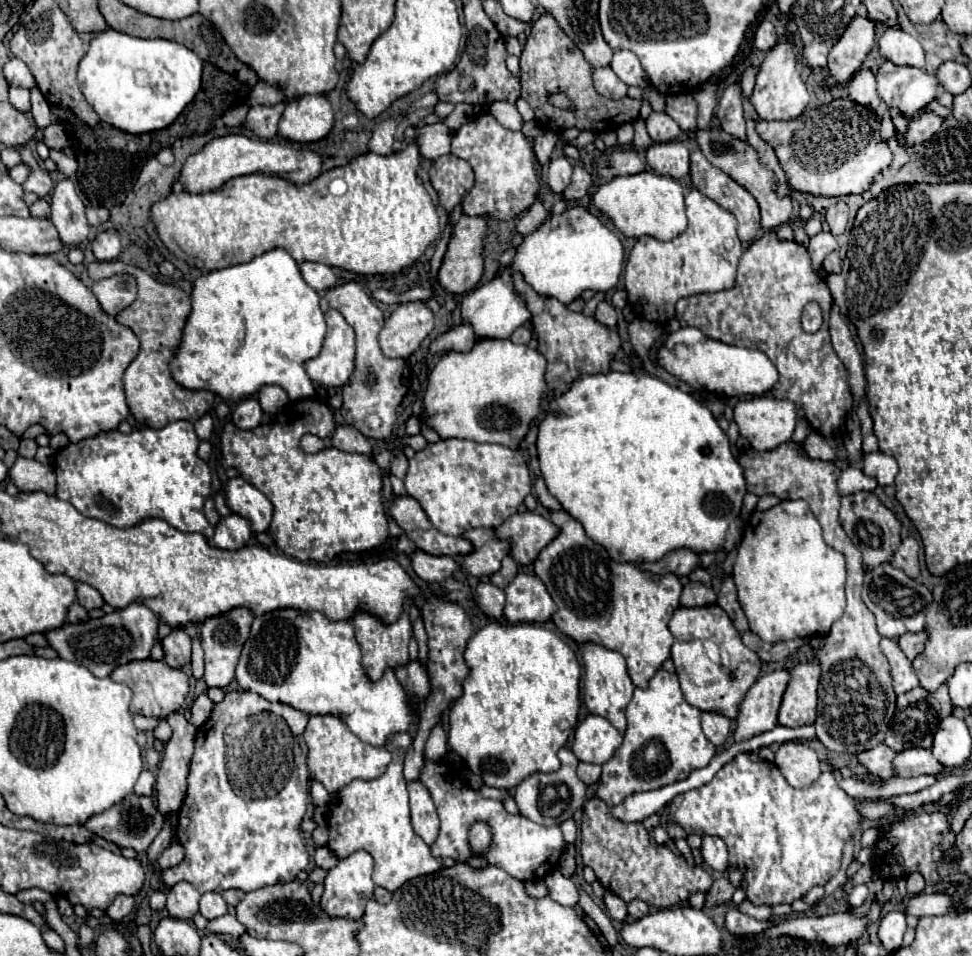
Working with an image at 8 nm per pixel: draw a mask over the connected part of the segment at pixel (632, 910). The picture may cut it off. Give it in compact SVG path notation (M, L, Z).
M639 899L631 901L627 905L627 909L629 909L629 917L631 919L641 919L641 917L645 917L649 913L649 905L645 901L639 901Z

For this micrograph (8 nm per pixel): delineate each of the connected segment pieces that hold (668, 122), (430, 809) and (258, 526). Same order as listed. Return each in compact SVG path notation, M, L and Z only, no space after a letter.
M651 111L647 117L647 133L655 143L665 143L677 139L681 135L681 127L667 113Z
M409 781L407 791L409 791L409 803L411 803L413 829L427 845L433 845L439 833L439 817L431 801L431 795L421 781Z
M243 477L229 479L229 483L225 485L225 493L231 511L249 519L253 533L265 533L269 529L273 509L267 495L255 489L249 481L243 481Z

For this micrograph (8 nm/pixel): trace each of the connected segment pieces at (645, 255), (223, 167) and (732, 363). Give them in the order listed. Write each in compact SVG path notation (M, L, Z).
M693 189L685 197L685 205L687 205L687 219L689 219L687 229L671 241L659 241L655 237L639 237L635 247L629 253L627 267L625 267L625 291L629 295L631 307L639 313L639 317L659 325L667 325L675 317L675 303L679 299L731 289L735 285L737 263L743 253L741 241L737 239L737 233L735 233L737 221L729 211L721 209L715 201L701 195L697 189Z
M225 135L209 141L199 153L191 155L185 161L179 177L185 183L185 191L189 193L215 191L229 179L239 175L251 175L251 173L273 173L291 183L303 185L303 183L311 183L315 177L319 177L319 173L323 173L323 163L325 157L315 151L293 149L291 145L273 143L273 141L257 141L245 135Z
M681 327L679 331L671 333L665 345L659 349L659 363L667 369L667 373L687 381L697 391L709 391L720 398L765 395L779 381L775 365L761 349L727 345L703 335L695 327Z

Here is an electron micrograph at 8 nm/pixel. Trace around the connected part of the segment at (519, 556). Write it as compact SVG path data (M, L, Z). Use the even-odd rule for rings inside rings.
M525 511L511 515L495 529L495 535L499 539L511 539L511 557L519 565L531 565L559 535L559 527L545 515Z

